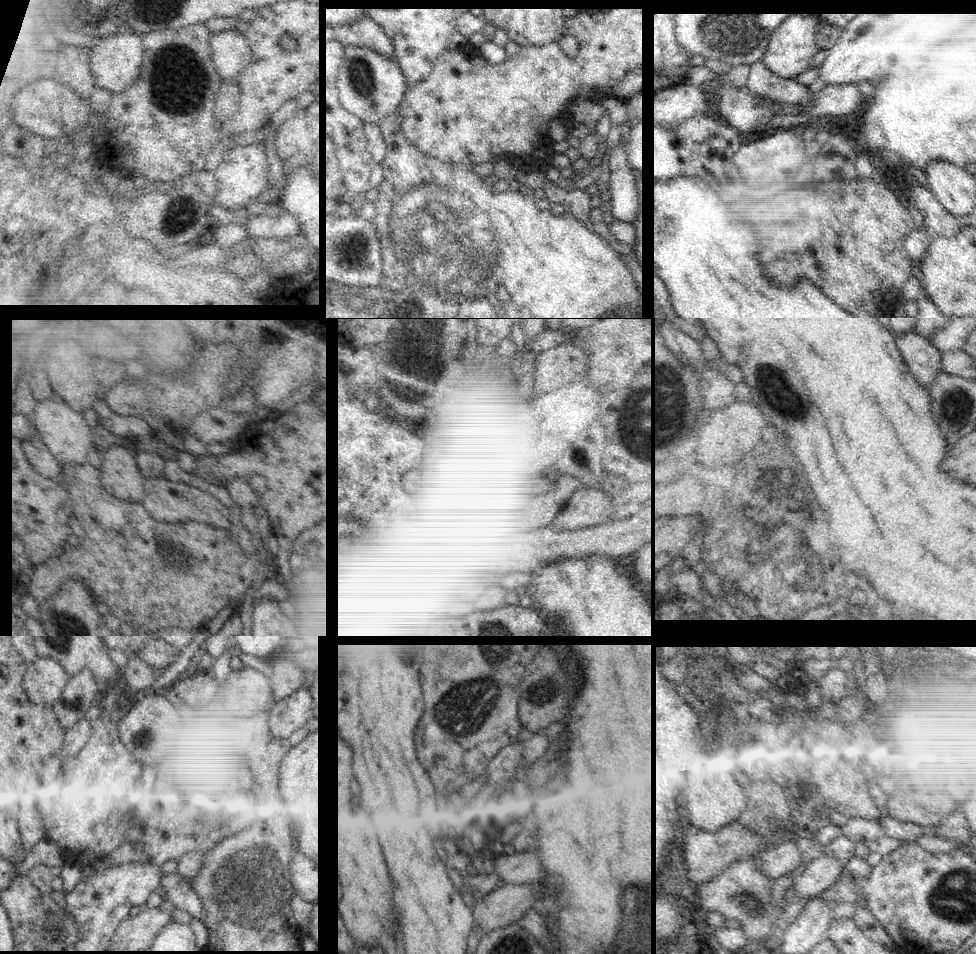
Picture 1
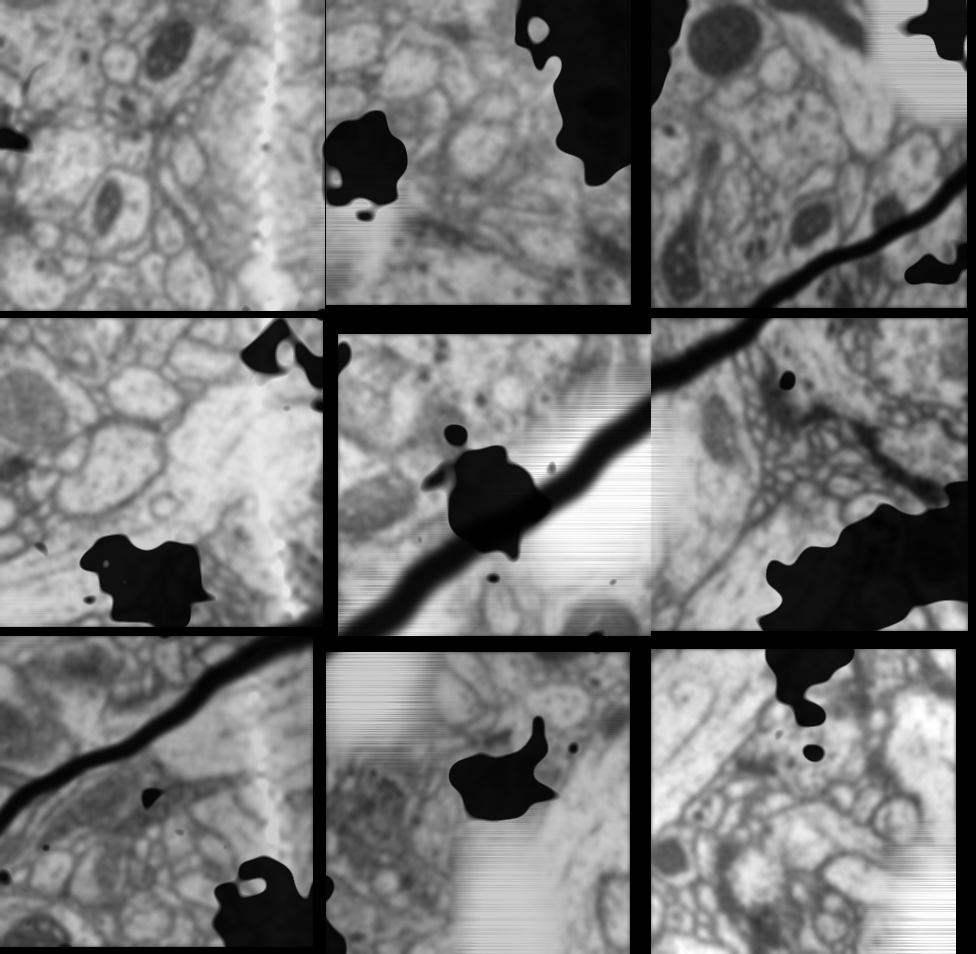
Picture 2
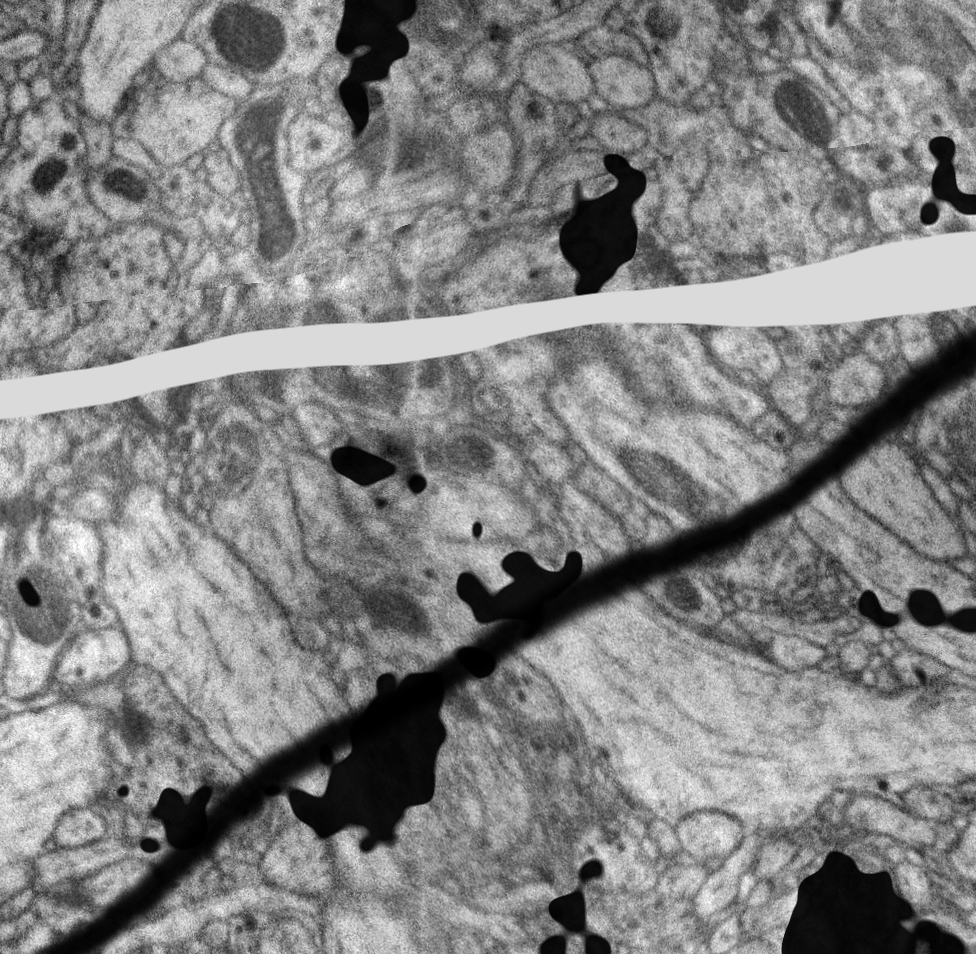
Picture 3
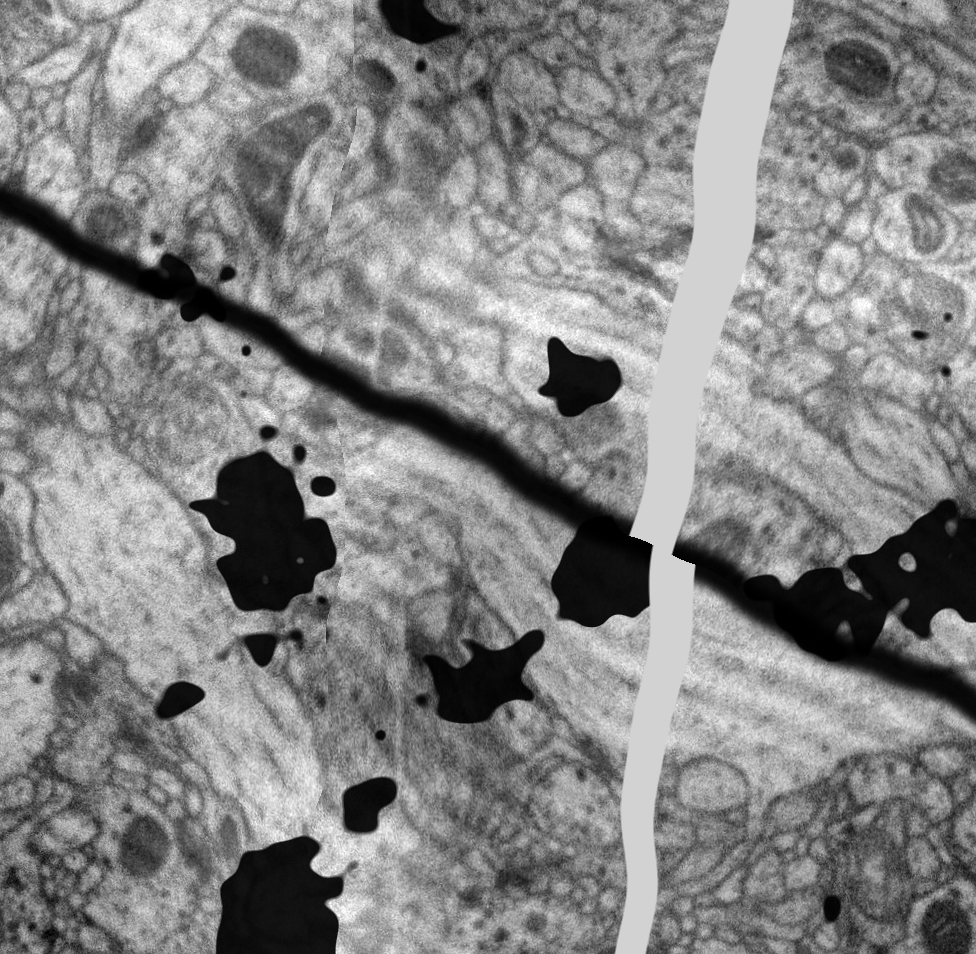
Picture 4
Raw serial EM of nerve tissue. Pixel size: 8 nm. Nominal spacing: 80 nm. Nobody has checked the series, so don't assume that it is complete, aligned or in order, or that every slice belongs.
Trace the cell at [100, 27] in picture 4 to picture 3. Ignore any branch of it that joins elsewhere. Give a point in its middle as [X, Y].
[26, 45]

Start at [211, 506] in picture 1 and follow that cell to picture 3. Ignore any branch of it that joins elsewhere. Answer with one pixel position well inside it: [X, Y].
[684, 171]

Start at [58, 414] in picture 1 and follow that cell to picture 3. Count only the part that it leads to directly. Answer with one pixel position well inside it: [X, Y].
[624, 83]

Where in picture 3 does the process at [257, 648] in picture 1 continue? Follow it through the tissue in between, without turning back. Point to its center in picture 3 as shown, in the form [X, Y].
[744, 347]

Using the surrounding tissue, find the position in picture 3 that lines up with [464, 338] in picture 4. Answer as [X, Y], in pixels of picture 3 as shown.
[496, 363]

